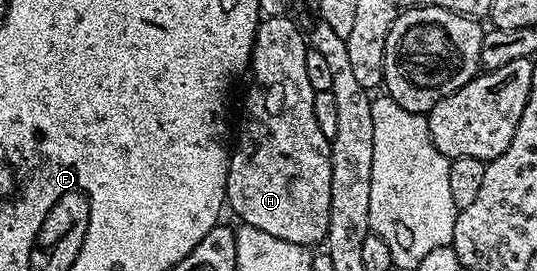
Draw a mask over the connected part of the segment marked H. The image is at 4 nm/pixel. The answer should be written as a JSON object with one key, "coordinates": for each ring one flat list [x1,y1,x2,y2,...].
{"coordinates":[[262,17,257,23,255,32,255,44,253,55,249,58,249,91,245,94,245,119,241,122,241,131,237,134,237,147,232,147,229,156,229,171,227,172,227,188,225,189,225,200,228,209,234,210,241,217,240,221,251,228,259,228,259,232,268,232,270,236,279,236,279,240,291,240,291,244,308,246,310,248,324,243,327,236,327,228,331,220,331,140,323,136,318,122,315,120,315,91,311,88,311,79,307,77,307,52,309,47,305,41,305,35,292,17,266,18]]}

